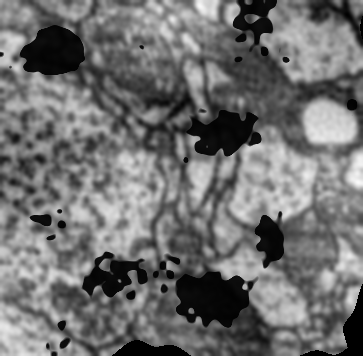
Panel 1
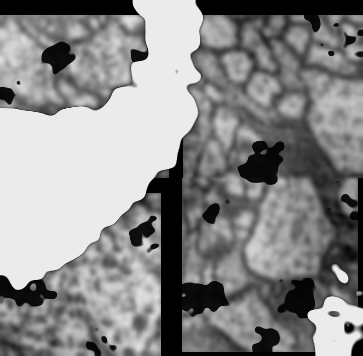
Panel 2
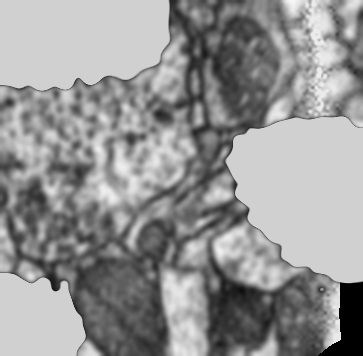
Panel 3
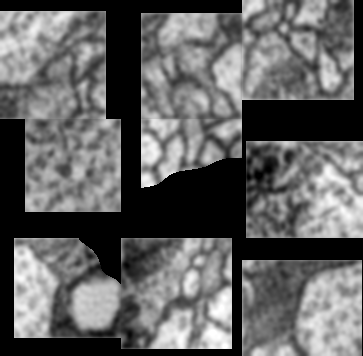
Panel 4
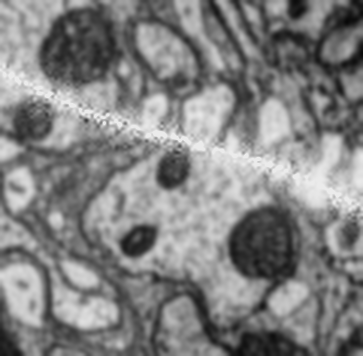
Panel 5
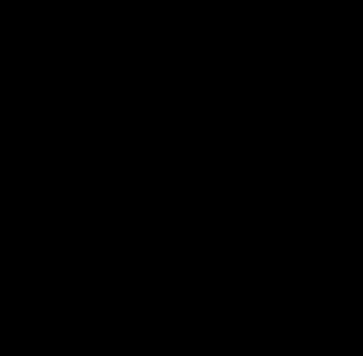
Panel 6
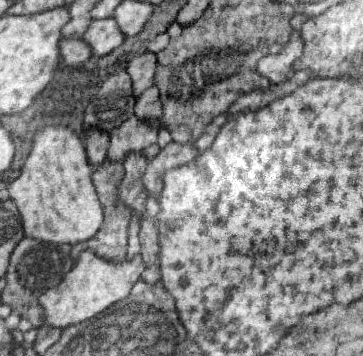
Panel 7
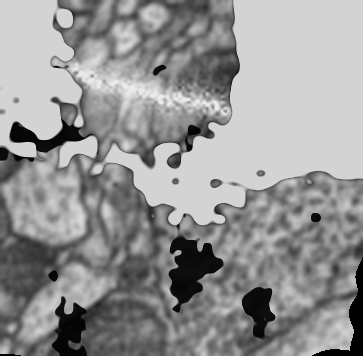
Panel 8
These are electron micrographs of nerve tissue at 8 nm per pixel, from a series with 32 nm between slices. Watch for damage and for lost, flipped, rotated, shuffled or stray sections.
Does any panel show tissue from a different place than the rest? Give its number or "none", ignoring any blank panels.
5

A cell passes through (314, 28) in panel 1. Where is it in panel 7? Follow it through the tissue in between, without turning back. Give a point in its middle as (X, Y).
(15, 56)

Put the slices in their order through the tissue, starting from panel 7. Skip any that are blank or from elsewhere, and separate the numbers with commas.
7, 2, 4, 8, 3, 1

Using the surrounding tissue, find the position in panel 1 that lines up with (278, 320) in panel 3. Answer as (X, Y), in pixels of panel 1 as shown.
(331, 224)

